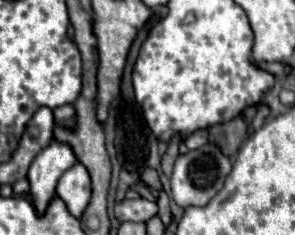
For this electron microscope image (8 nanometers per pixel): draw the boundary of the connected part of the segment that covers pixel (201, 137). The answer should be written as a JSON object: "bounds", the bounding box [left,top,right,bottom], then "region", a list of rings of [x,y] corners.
{"bounds":[186,130,208,150],"region":[[[198,130],[198,132],[194,132],[194,134],[190,134],[186,140],[186,146],[188,146],[188,150],[194,150],[194,148],[200,148],[200,146],[204,146],[206,142],[208,142],[208,132],[206,130]]]}

